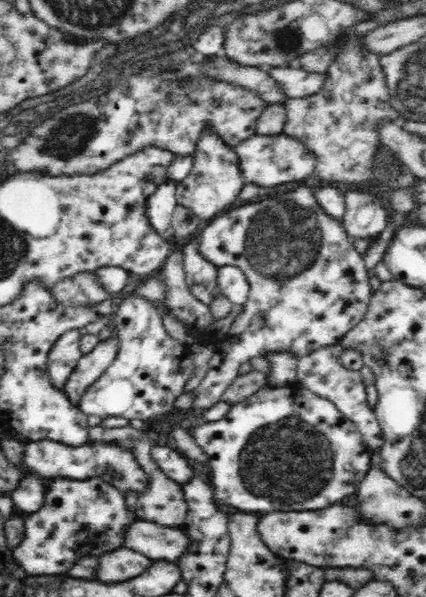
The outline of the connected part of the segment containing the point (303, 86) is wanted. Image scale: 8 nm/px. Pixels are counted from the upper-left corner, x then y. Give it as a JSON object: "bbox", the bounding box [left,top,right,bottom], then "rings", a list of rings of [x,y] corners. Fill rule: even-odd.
{"bbox":[267,65,327,99],"rings":[[[297,65],[288,67],[271,67],[267,69],[270,74],[285,87],[286,99],[291,96],[311,96],[324,87],[327,74],[313,74],[305,72]]]}

